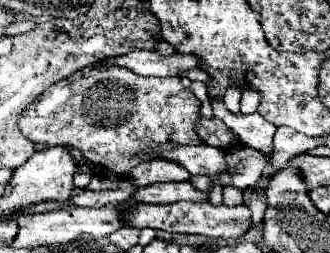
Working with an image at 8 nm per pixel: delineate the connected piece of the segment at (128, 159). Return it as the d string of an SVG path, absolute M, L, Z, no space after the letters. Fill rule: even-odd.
M90 65L74 75L58 81L48 87L24 113L20 119L20 131L38 145L44 143L64 143L82 151L86 159L94 165L100 165L106 171L114 171L118 175L128 173L128 169L136 167L144 157L138 157L138 151L154 145L154 143L180 143L180 145L196 145L202 143L196 137L194 123L200 115L200 101L194 93L182 85L180 77L144 77L132 73L126 67L118 65Z

